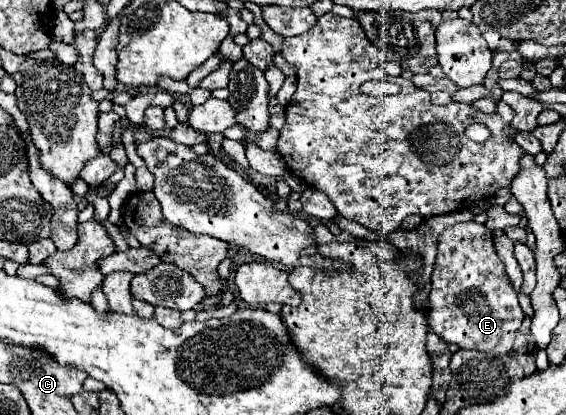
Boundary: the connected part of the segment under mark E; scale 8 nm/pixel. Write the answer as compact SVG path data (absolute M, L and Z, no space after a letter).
M476 221L456 223L440 235L428 301L430 329L446 343L456 343L460 349L504 355L512 349L514 333L524 319L510 277L504 267L500 267L490 229Z

